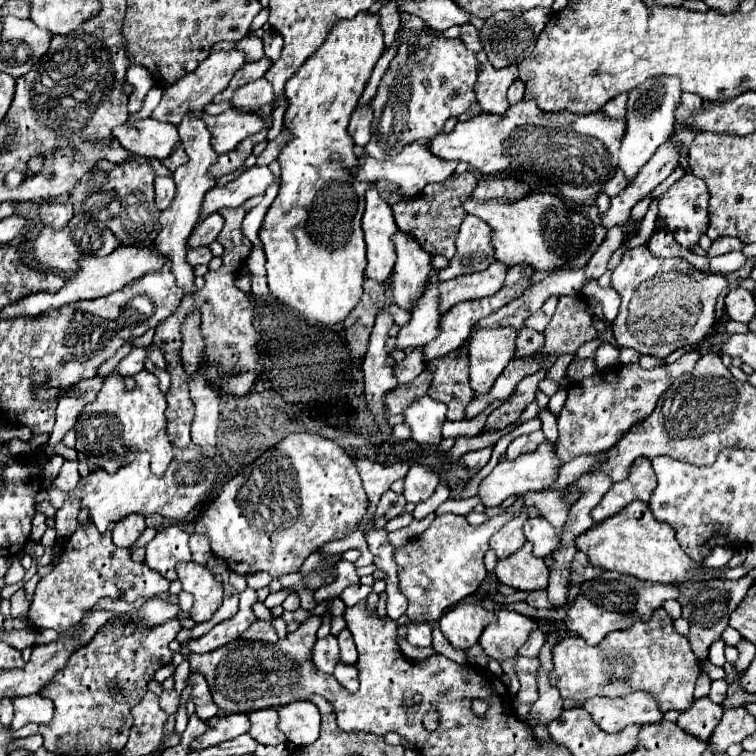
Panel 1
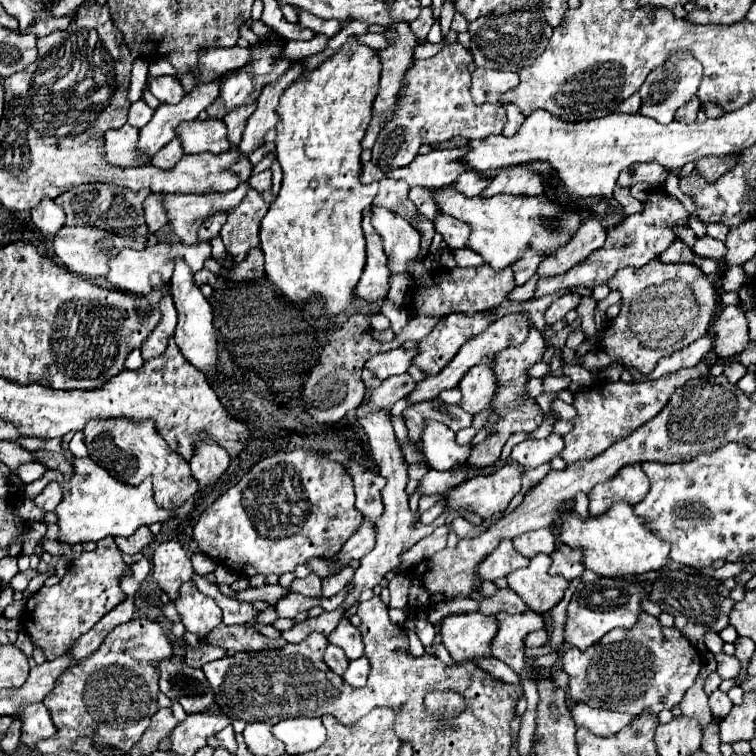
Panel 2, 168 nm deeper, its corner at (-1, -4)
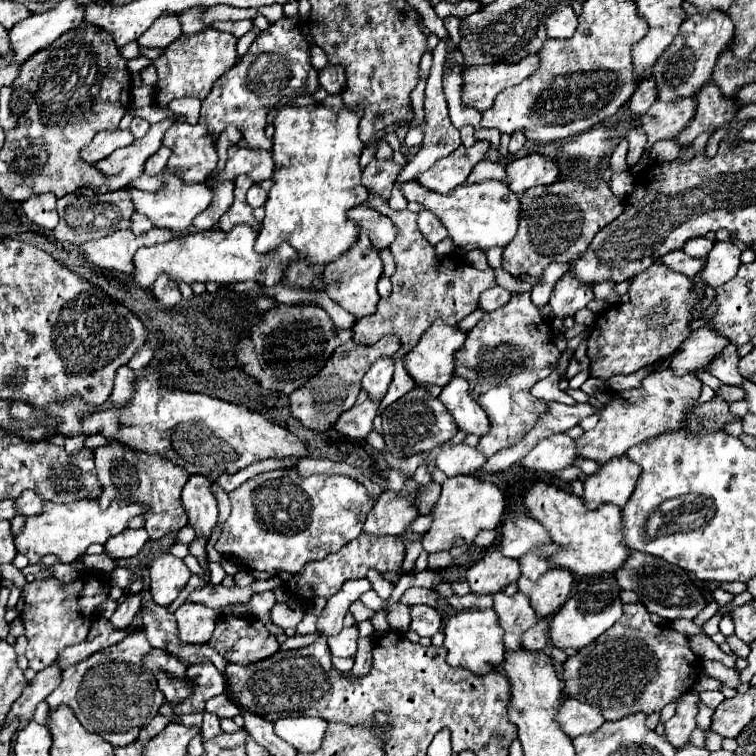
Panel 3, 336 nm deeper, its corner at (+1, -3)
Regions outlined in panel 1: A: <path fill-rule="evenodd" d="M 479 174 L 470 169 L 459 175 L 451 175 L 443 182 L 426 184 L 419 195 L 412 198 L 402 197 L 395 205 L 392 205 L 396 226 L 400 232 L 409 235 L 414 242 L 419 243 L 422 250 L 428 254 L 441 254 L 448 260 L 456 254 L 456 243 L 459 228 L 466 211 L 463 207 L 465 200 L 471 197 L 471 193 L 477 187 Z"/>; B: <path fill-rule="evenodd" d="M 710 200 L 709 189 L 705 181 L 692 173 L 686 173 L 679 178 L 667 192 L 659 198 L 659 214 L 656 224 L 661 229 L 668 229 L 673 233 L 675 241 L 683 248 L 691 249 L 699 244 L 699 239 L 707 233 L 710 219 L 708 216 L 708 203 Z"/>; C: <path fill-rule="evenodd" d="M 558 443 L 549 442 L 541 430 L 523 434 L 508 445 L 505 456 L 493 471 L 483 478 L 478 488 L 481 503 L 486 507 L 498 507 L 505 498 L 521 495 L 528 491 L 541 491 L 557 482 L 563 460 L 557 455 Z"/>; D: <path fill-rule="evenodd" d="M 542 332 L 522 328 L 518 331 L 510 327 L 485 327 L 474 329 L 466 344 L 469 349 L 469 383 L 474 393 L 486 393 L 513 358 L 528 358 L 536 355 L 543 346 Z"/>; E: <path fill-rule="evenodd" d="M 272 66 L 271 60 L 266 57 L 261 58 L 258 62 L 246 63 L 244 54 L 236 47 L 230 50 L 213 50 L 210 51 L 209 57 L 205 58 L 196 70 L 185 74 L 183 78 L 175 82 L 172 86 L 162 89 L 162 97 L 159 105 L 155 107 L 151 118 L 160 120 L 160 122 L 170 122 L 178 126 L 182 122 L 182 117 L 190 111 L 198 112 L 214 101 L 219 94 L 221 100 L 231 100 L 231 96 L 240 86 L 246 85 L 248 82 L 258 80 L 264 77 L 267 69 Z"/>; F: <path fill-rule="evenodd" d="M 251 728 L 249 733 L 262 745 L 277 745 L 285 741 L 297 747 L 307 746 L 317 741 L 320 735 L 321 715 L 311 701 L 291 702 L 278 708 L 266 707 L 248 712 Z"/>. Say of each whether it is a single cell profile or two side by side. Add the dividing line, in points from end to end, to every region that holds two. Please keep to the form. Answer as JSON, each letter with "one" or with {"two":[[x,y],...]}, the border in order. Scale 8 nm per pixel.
{"A":"one","B":"one","C":{"two":[[546,439],[533,449],[518,455],[512,460],[507,459]]},"D":{"two":[[518,331],[514,340],[515,357]]},"E":{"two":[[245,62],[230,78],[219,94]]},"F":{"two":[[278,708],[278,727],[287,740]]}}

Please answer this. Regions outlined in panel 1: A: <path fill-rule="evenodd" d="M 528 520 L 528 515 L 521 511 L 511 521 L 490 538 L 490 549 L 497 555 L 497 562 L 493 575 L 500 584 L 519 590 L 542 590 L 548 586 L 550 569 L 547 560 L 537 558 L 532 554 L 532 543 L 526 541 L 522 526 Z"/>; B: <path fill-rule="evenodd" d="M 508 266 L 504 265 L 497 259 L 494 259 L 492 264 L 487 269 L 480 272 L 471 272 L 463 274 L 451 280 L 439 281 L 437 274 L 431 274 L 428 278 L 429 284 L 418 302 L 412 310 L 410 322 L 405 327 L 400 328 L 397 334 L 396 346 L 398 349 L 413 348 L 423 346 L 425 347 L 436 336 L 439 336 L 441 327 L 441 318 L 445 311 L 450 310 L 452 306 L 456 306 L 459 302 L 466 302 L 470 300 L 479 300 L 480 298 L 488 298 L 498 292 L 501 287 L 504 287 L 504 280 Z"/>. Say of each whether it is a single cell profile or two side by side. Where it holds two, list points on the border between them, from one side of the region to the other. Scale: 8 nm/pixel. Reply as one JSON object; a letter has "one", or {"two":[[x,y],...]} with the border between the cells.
{"A":{"two":[[525,540],[514,552],[498,559]]},"B":{"two":[[442,281],[439,284],[438,302],[438,307],[442,313]]}}

